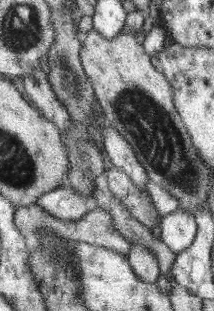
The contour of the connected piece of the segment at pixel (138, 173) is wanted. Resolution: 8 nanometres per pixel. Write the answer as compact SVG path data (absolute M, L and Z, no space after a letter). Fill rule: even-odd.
M111 124L109 127L102 127L102 135L105 139L105 153L109 155L111 165L123 169L133 178L133 182L141 186L143 192L147 192L145 183L149 178L148 171L143 167L131 143Z

